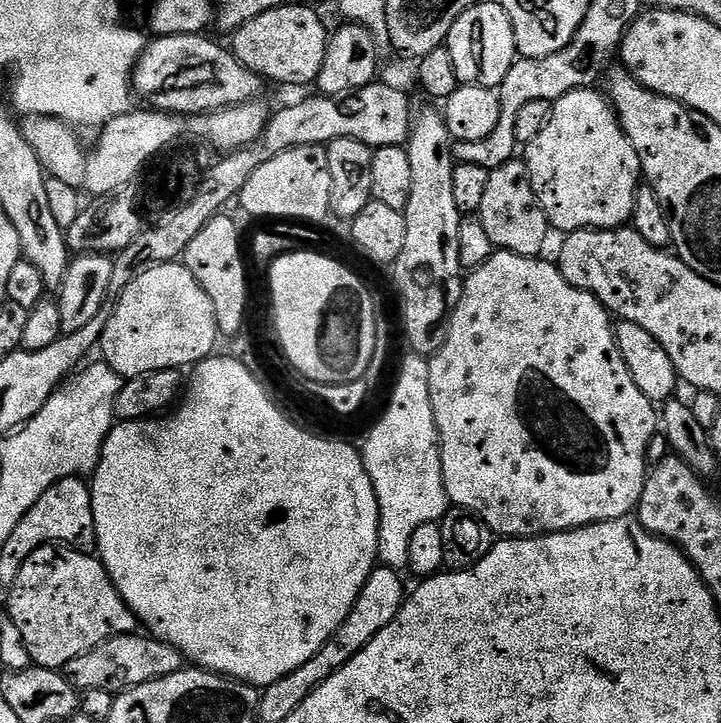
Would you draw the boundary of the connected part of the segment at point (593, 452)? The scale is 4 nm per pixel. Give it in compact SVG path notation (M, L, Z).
M496 250L493 251L491 258L489 258L486 263L471 269L471 271L464 276L464 289L460 295L460 301L456 309L452 311L452 321L448 324L446 342L428 360L428 373L430 374L430 406L434 410L434 422L436 423L438 438L440 439L442 478L444 479L444 485L448 491L449 501L451 501L455 507L462 508L464 511L473 513L479 516L480 519L485 520L485 522L492 527L493 533L500 538L547 536L550 532L569 532L572 528L581 528L587 524L610 522L611 520L622 520L631 517L633 513L639 509L640 495L644 489L646 473L650 468L650 463L647 458L647 448L650 446L652 436L658 432L657 405L653 403L653 401L648 400L646 394L642 394L642 390L638 390L638 386L634 386L634 378L630 378L630 370L626 370L626 362L622 362L622 354L618 350L618 342L616 341L614 320L608 309L603 308L598 302L598 298L594 298L590 293L570 286L570 282L566 282L566 278L562 278L559 267L557 267L553 261L551 264L550 261L544 259L545 258L523 256L522 254Z

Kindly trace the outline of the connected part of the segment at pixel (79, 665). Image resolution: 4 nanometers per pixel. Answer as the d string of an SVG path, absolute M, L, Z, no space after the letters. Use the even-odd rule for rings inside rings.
M133 634L130 636L115 636L74 658L62 669L64 676L74 686L77 692L83 694L86 690L106 690L113 694L127 692L134 686L142 686L146 682L154 682L158 678L166 678L175 672L182 672L186 667L184 655L174 646L162 643L151 635Z

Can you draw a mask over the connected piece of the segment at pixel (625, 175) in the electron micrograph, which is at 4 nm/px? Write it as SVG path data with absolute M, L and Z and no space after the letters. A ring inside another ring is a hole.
M584 87L574 89L572 92L565 94L555 100L552 106L552 113L546 122L546 126L542 130L542 134L538 134L538 138L534 138L526 146L526 163L528 165L528 173L530 174L530 182L533 188L536 189L536 195L540 198L540 205L546 214L549 225L553 229L556 228L560 234L567 234L569 232L577 232L583 228L623 228L631 221L632 211L634 210L634 198L636 197L636 189L638 181L641 179L642 173L640 171L640 163L638 162L638 154L634 150L634 146L630 146L630 138L626 138L626 134L620 125L620 118L612 111L612 105L603 91L595 92L595 87Z

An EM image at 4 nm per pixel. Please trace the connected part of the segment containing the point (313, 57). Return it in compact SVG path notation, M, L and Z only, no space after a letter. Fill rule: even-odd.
M290 2L281 8L271 8L237 28L231 37L230 51L238 63L265 81L311 85L324 65L329 39L329 29L324 29L314 9Z

